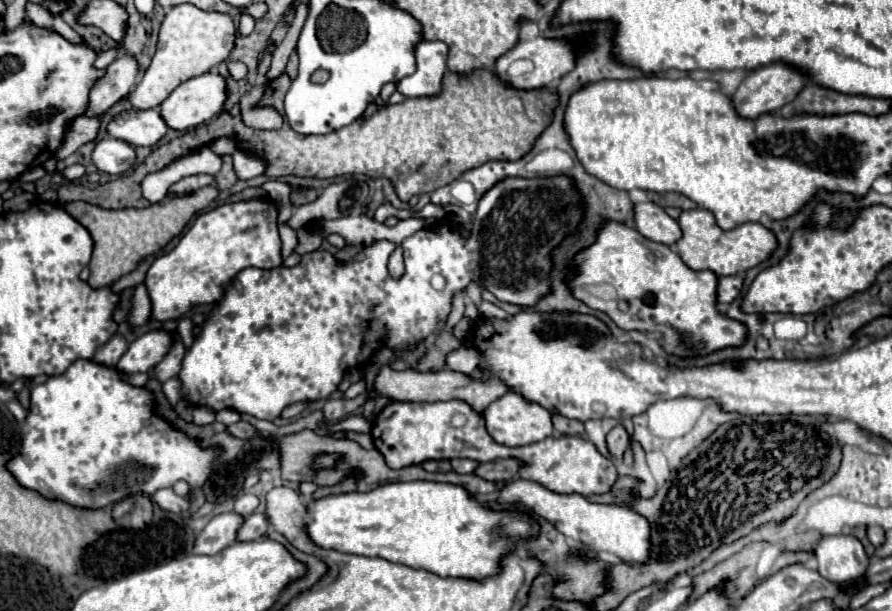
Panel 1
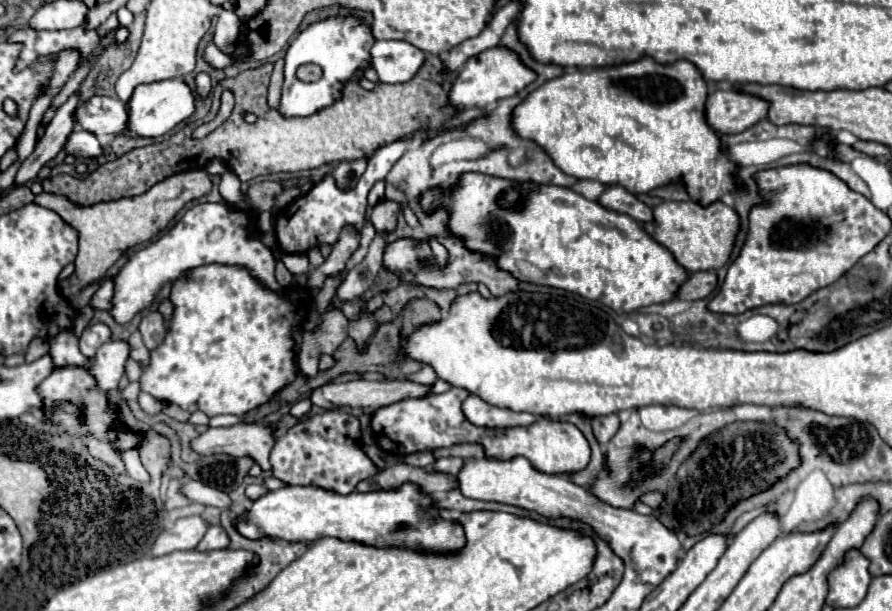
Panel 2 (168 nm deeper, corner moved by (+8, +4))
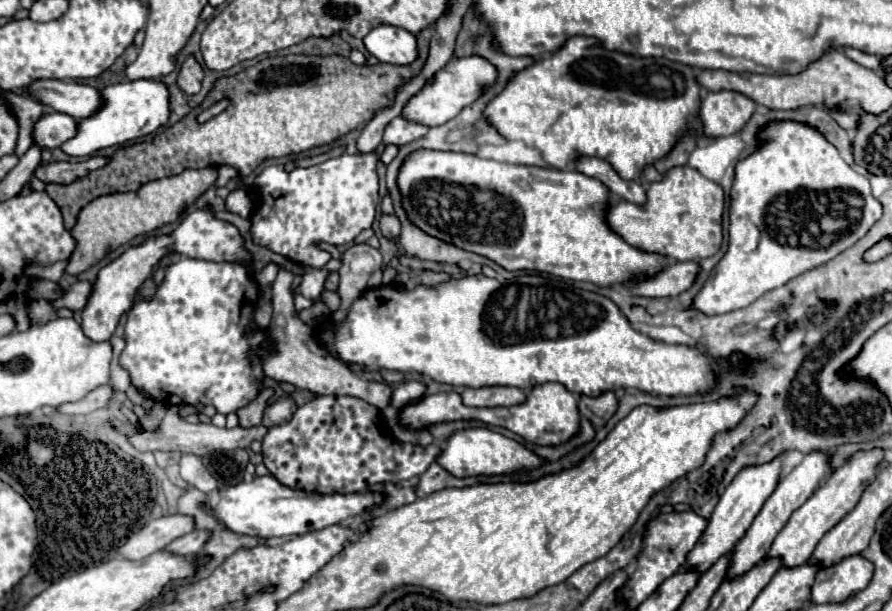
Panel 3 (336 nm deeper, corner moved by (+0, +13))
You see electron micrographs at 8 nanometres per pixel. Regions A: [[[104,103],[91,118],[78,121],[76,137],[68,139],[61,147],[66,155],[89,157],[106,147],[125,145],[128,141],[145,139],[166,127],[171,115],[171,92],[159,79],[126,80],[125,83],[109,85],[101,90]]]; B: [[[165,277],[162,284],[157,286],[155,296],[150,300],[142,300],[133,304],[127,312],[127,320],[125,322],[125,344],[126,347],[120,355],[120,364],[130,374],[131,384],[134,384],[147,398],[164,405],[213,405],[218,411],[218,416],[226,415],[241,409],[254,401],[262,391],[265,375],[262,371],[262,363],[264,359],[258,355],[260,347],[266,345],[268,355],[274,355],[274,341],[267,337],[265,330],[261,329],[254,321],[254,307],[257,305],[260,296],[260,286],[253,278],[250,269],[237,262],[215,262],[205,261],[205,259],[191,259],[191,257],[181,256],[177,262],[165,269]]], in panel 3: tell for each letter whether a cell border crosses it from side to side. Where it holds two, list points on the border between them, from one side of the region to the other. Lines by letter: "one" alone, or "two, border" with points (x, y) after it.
A: one
B: one

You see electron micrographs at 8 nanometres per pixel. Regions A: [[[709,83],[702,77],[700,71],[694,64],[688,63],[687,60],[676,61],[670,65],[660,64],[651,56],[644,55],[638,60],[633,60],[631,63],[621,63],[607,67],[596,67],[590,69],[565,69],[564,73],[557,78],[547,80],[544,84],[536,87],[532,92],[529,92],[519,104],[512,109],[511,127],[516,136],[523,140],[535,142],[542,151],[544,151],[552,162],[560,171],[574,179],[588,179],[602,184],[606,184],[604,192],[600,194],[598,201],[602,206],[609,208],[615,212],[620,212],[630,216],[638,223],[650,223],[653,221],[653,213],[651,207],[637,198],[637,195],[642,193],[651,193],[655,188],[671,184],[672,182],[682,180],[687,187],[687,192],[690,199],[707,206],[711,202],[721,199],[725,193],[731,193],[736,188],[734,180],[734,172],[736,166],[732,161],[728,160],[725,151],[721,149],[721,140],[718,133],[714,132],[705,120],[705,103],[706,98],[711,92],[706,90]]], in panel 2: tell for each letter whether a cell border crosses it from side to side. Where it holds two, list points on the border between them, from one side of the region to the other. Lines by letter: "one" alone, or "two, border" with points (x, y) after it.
A: two, border (607, 185), (621, 185), (636, 195)

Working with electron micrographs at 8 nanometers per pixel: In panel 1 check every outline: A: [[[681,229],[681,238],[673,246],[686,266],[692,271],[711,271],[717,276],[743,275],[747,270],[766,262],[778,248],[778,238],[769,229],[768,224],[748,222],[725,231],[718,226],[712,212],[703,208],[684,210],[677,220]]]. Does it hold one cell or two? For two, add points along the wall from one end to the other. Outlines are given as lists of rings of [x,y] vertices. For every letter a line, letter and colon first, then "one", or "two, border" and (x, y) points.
A: one

